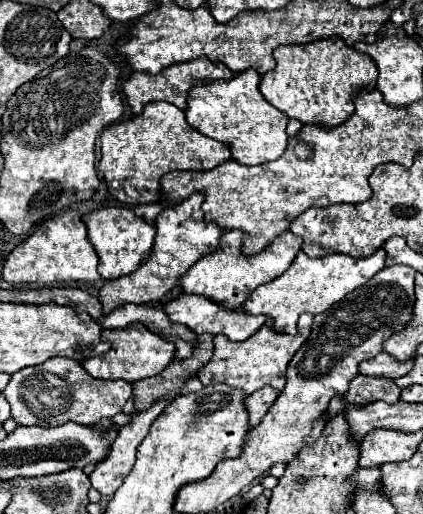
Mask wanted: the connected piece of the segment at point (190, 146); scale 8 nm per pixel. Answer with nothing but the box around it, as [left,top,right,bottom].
[100,101,230,205]

